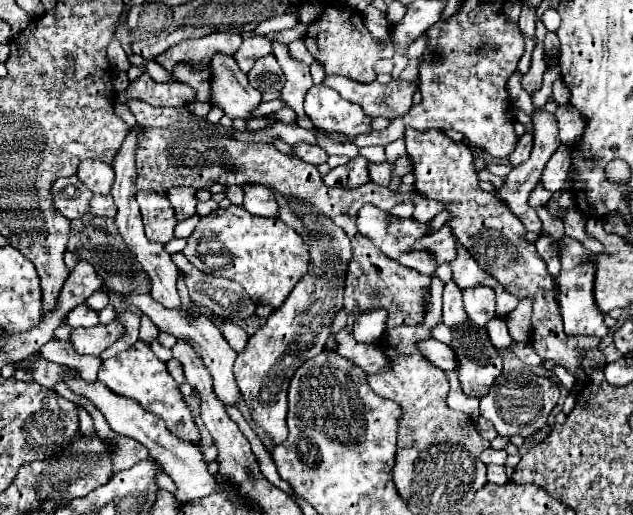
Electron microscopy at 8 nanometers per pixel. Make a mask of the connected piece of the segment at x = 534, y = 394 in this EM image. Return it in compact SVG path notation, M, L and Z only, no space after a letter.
M502 371L496 383L490 387L488 395L484 395L480 401L480 415L494 423L498 435L522 435L526 439L546 425L546 419L554 409L558 397L558 383L552 377L540 377L532 371Z

